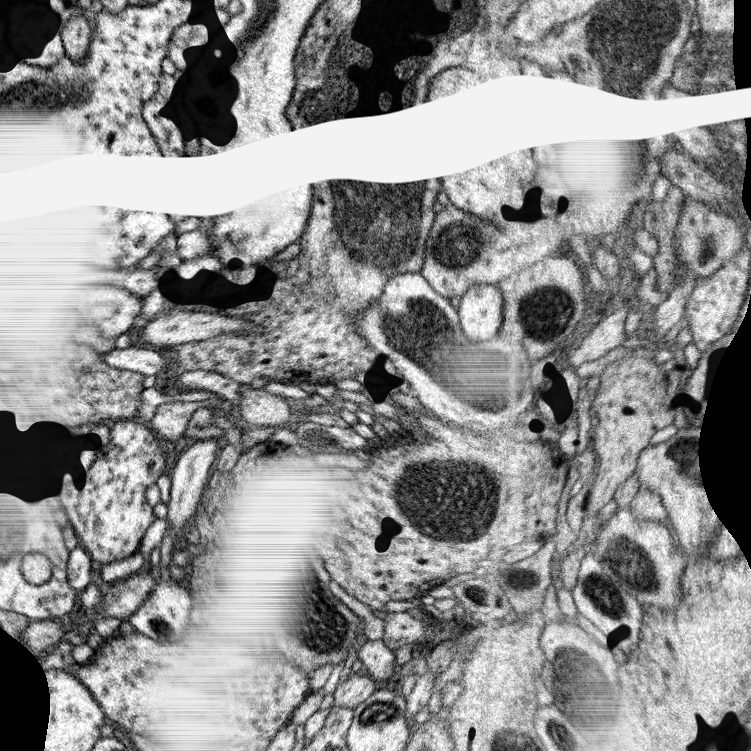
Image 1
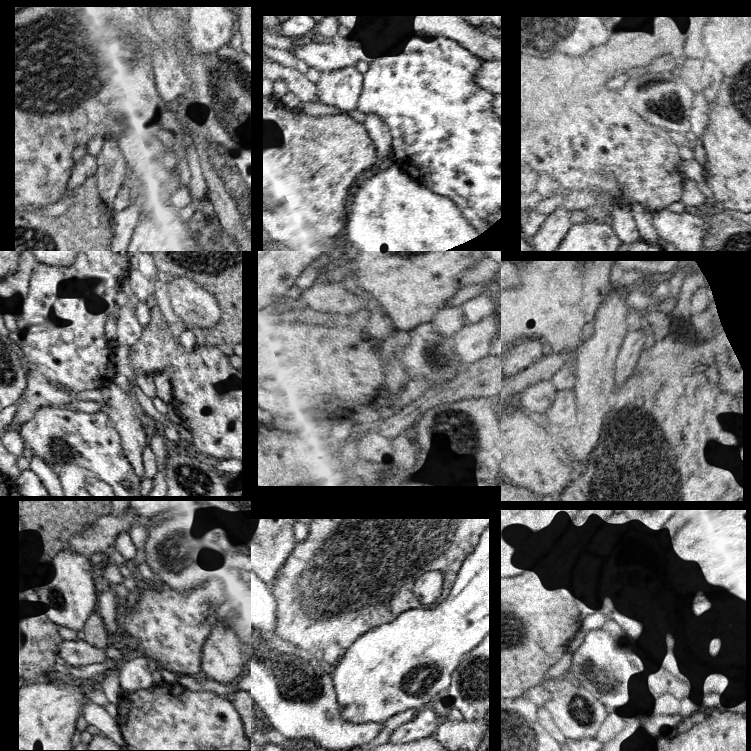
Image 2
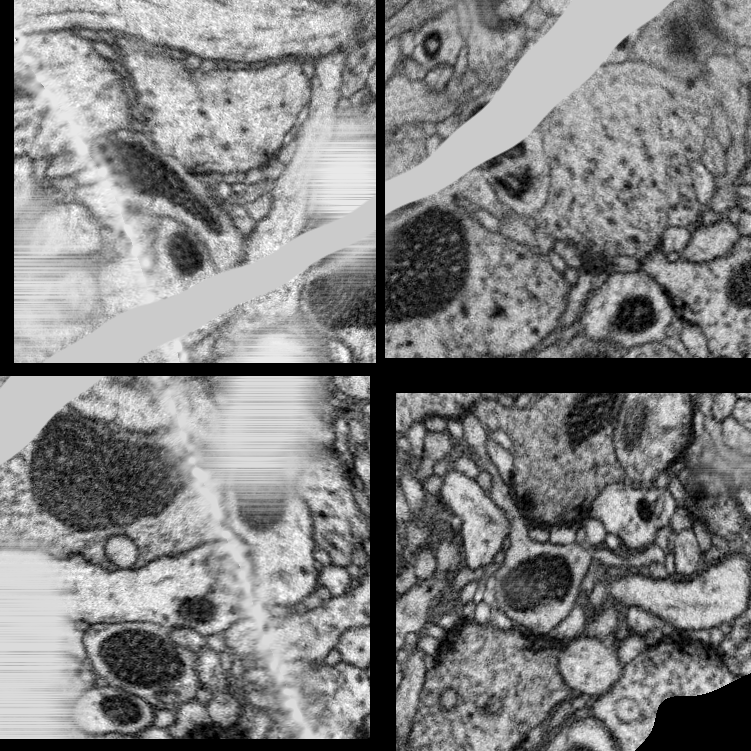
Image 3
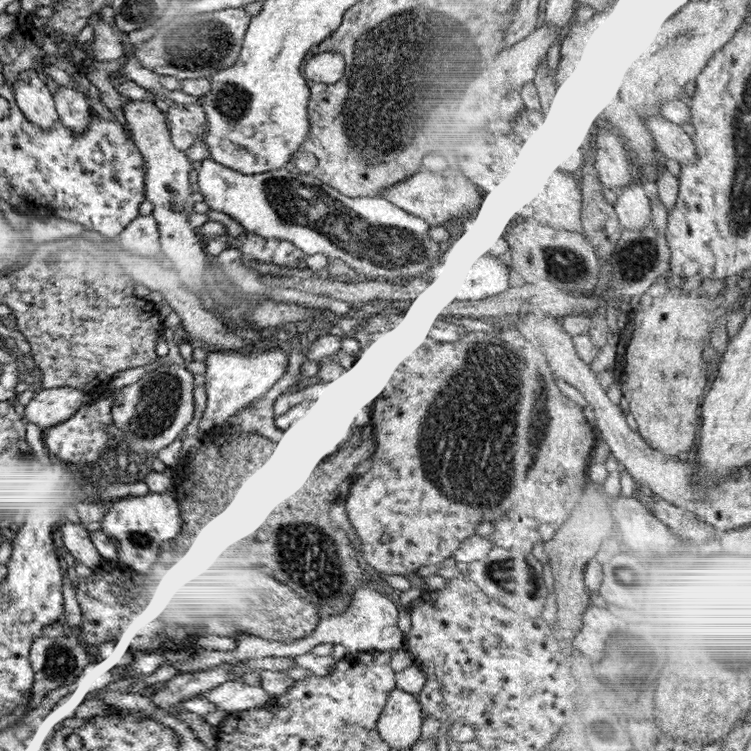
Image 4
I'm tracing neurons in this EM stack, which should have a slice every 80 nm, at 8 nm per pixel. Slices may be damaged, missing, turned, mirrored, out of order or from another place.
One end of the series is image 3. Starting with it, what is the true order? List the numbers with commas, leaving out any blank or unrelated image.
3, 4, 2, 1

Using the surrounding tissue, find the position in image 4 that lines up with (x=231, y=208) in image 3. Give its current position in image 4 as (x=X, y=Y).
(x=594, y=322)

